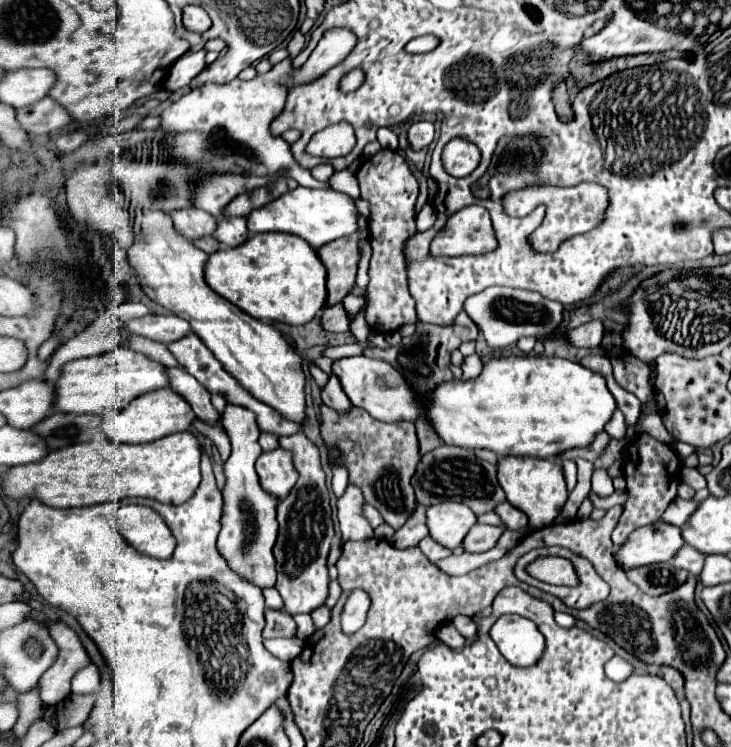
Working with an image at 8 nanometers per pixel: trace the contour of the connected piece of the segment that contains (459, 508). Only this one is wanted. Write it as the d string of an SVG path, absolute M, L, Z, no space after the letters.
M439 503L427 509L427 529L435 543L455 549L475 523L473 511L463 503Z

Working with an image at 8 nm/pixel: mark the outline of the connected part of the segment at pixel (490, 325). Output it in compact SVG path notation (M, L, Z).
M487 287L485 291L467 297L463 305L465 313L477 323L477 327L483 331L485 341L493 349L503 349L519 341L521 337L543 337L551 331L557 331L557 327L563 321L563 305L557 301L545 301L535 291L525 289L513 289L513 287Z

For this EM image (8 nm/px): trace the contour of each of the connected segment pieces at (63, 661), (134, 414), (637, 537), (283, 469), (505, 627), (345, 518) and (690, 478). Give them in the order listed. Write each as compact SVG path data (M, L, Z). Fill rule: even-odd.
M61 621L49 623L49 633L59 647L57 661L43 673L39 679L41 699L47 707L53 707L65 701L71 695L71 680L73 676L89 663L89 657L73 629L69 629Z
M165 387L165 389L157 389L157 391L149 391L145 395L139 395L125 409L117 411L111 417L103 417L101 419L101 431L103 431L103 435L107 435L113 441L149 443L149 441L157 441L165 435L187 431L191 427L193 419L195 419L195 413L189 407L189 403L181 395L177 395L175 391Z
M657 521L649 527L639 527L633 531L633 535L629 535L629 539L617 549L615 559L623 571L651 563L665 563L683 543L685 541L679 527Z
M279 447L271 453L261 453L255 469L259 475L261 487L267 493L271 493L273 497L277 497L279 501L285 499L285 495L289 495L289 491L293 489L293 485L299 477L293 467L291 453L285 449L279 449Z
M503 615L489 632L501 654L513 665L527 667L533 665L543 651L543 635L535 623L519 615Z
M353 485L347 487L345 495L337 501L337 517L339 517L339 527L341 527L341 539L345 541L361 541L361 539L371 539L373 529L369 523L361 517L361 505L363 497L361 491Z
M683 467L682 481L692 487L695 491L706 488L707 482L705 477L698 471L697 468Z

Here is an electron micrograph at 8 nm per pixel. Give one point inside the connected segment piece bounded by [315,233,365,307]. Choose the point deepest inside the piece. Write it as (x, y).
(340, 258)

